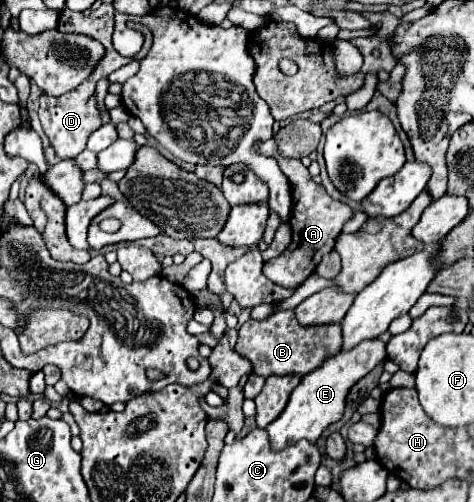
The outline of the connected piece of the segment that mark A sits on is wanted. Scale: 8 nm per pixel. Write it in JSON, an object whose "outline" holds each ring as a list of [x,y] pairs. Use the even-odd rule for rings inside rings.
{"outline":[[[274,138],[260,142],[258,152],[266,154],[266,156],[274,156],[278,160],[278,166],[282,168],[284,176],[290,180],[290,188],[292,188],[292,218],[290,218],[292,242],[278,258],[264,264],[264,274],[278,286],[298,286],[300,288],[304,284],[304,280],[316,270],[318,260],[334,248],[336,236],[342,232],[344,222],[354,214],[354,210],[350,206],[346,206],[344,202],[330,198],[322,184],[312,182],[308,168],[304,168],[304,164],[300,160],[284,158],[278,152],[278,142]]]}

